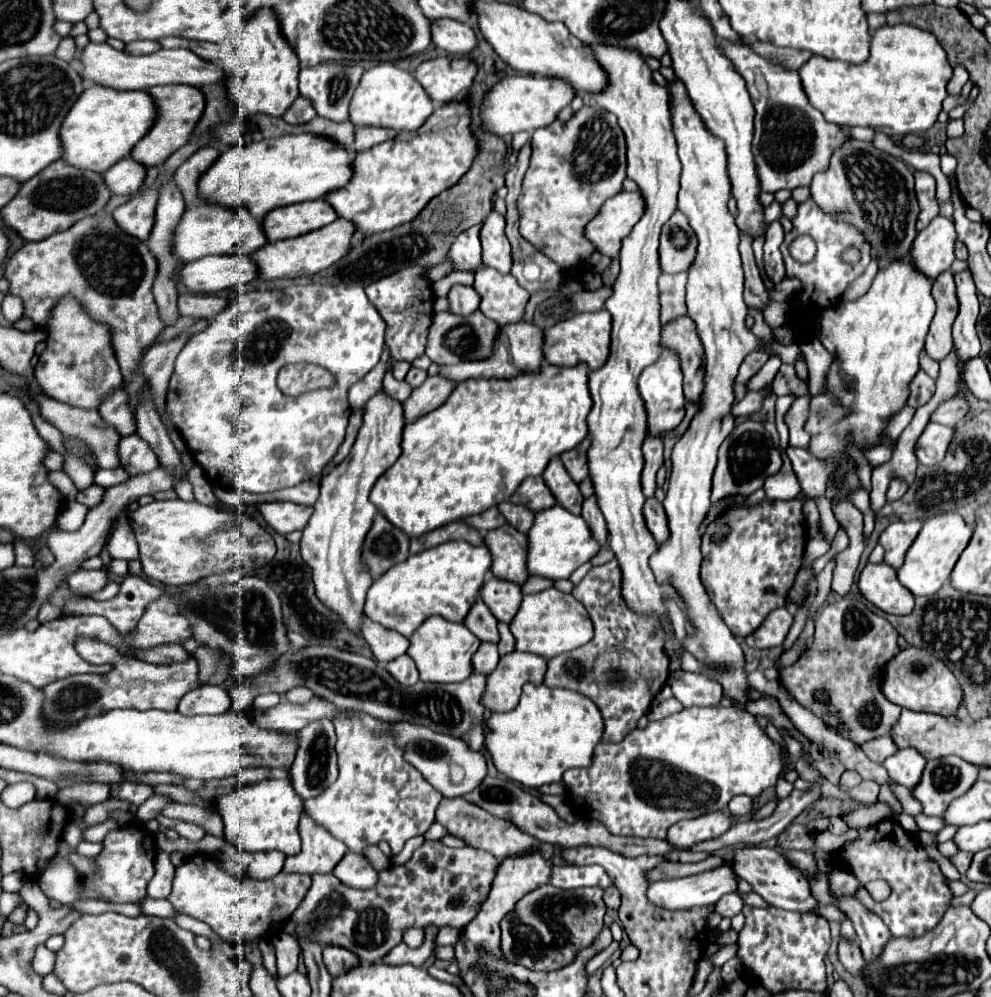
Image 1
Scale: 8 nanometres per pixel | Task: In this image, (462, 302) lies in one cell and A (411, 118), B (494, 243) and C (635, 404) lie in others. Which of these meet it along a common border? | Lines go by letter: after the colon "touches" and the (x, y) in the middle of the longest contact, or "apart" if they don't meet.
A: apart
B: apart
C: apart

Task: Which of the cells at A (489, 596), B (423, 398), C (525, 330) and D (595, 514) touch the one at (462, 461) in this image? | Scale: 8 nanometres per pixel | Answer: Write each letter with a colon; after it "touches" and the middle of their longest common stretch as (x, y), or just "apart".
A: apart
B: touches (433, 409)
C: touches (501, 378)
D: apart

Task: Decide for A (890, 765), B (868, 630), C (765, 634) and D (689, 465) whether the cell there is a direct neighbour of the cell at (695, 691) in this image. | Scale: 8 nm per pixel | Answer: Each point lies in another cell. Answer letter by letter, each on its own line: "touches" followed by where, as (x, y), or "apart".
A: apart
B: apart
C: apart
D: touches (717, 681)

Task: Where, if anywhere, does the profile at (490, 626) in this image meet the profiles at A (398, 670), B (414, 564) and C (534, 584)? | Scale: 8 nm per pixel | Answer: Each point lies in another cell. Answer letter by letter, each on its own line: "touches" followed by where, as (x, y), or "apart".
A: apart
B: touches (470, 608)
C: apart

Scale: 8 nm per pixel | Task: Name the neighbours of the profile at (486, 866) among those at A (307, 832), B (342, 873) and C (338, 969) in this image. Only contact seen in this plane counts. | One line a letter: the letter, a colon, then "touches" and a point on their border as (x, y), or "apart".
A: touches (322, 873)
B: touches (355, 888)
C: touches (346, 949)

